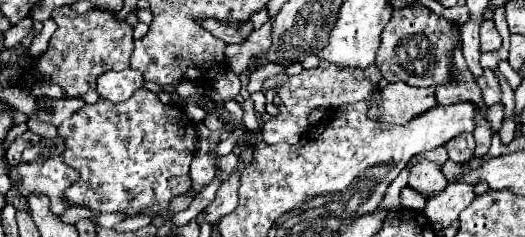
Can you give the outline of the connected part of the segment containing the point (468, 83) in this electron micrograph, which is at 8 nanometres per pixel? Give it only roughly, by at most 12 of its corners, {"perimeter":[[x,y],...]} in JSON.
{"perimeter":[[455,51],[455,79],[437,87],[437,103],[471,101],[485,115],[487,105],[477,89],[465,59]]}

